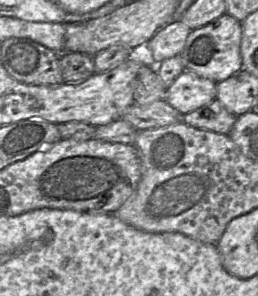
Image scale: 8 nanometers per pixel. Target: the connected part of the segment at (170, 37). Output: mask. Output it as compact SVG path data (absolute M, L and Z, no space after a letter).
M181 20L171 21L155 32L147 42L155 63L158 65L165 59L180 55L190 32L191 29Z

